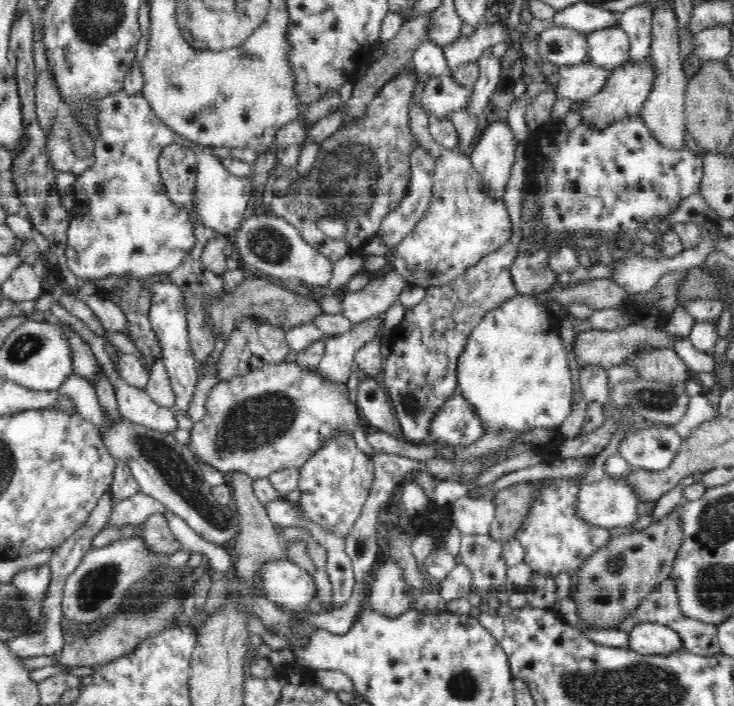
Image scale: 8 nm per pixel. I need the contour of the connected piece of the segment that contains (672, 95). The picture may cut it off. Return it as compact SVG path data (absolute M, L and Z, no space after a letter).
M664 4L654 11L652 22L652 40L649 58L658 72L658 81L655 82L655 90L646 104L640 110L639 116L644 119L652 136L667 147L684 147L684 135L687 132L685 125L685 93L687 80L682 69L679 55L680 29L676 19L673 4Z

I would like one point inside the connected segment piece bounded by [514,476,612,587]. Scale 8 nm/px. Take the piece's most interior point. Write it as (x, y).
(555, 539)

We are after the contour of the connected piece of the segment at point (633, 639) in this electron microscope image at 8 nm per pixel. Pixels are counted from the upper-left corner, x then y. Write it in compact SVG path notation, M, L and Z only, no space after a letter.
M656 622L636 624L628 633L628 646L638 654L668 654L682 652L685 648L683 639L675 630Z

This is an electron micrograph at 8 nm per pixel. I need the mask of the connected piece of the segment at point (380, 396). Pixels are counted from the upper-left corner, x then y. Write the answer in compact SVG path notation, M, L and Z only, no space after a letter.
M360 376L356 402L359 414L370 423L370 429L400 441L402 438L400 423L398 424L395 413L391 412L392 405L388 402L388 395L380 381Z

